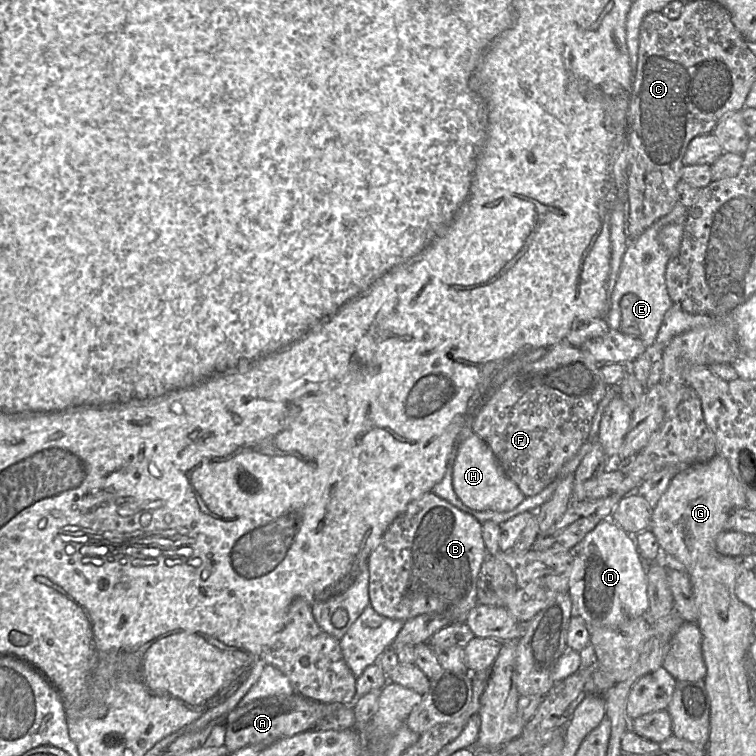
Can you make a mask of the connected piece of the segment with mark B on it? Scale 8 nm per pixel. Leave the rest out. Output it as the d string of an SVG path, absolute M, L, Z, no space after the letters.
M431 491L424 494L420 498L411 501L390 524L388 529L383 534L379 544L371 552L368 559L369 568L369 597L370 604L380 615L391 619L407 621L413 617L424 613L437 612L445 614L449 617L452 623L465 623L469 611L478 605L477 599L477 580L482 564L488 558L489 554L485 547L482 537L482 523L474 516L458 509L448 501L440 498Z

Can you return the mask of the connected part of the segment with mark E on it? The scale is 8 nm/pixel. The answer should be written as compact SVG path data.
M680 203L674 207L672 213L661 217L637 239L630 241L622 258L605 318L610 329L618 331L620 328L622 334L639 338L646 348L655 342L664 316L674 304L667 292L665 281L666 265L671 257L658 241L658 234L662 227L672 223L684 224L687 219L688 207Z

